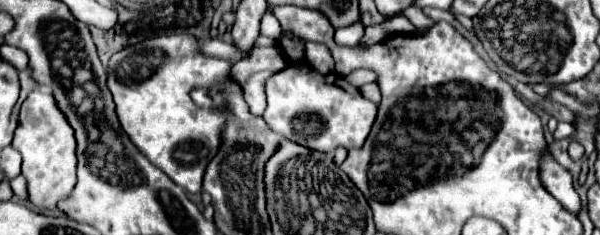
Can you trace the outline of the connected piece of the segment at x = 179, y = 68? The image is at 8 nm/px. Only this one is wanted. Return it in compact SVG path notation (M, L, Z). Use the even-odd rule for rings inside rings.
M155 36L135 46L127 46L115 52L107 64L107 88L113 94L115 114L121 128L127 132L131 142L143 152L157 168L161 168L175 184L191 194L201 192L201 180L205 164L215 156L217 144L221 144L221 114L219 110L199 110L193 100L189 100L191 88L213 90L219 82L227 78L231 64L219 58L207 58L199 54L197 40L193 36Z

